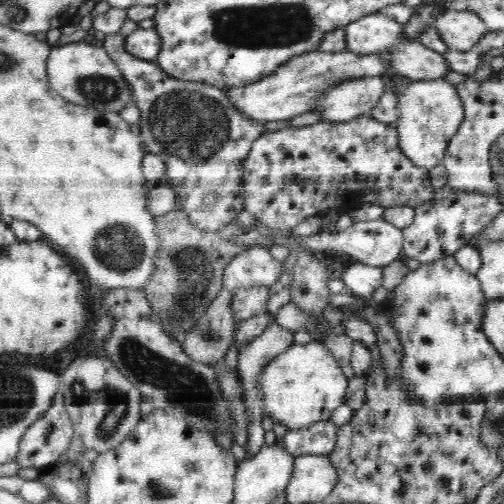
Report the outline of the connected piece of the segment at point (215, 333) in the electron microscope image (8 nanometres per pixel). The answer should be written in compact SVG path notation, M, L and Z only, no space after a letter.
M223 287L202 318L186 333L183 350L190 359L215 367L233 343L232 292Z

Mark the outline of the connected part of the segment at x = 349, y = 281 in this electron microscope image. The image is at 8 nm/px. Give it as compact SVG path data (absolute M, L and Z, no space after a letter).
M357 261L342 270L341 280L354 295L370 298L372 292L382 286L382 272L382 268L370 267Z

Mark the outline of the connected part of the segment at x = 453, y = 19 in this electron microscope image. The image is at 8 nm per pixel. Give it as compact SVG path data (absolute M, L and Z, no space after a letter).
M447 11L435 21L434 28L448 48L456 51L473 50L480 38L489 32L484 21L467 11Z

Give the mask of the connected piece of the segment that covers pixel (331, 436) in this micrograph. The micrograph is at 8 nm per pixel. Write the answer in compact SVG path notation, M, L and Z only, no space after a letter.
M331 420L310 424L310 428L289 430L282 439L285 449L292 456L313 454L331 456L335 452L338 428Z

